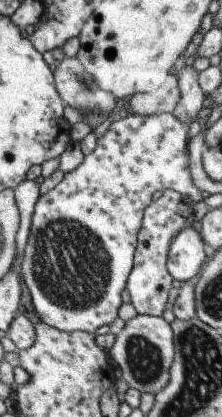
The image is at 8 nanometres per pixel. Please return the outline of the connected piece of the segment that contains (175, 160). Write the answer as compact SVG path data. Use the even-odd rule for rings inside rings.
M129 113L125 118L117 118L110 124L104 135L97 138L97 145L93 152L86 155L78 167L66 173L63 180L57 186L49 190L47 194L40 196L37 200L31 220L31 231L25 246L21 274L24 277L26 286L29 288L35 311L43 323L61 331L86 331L96 334L95 332L100 326L104 326L104 324L110 326L114 322L114 319L118 316L118 308L122 304L120 292L127 285L127 280L133 267L133 256L137 247L137 234L142 228L143 214L146 207L150 206L154 192L175 188L180 194L187 196L194 203L203 200L202 191L194 185L192 177L190 177L190 169L188 168L188 128L189 126L181 123L173 113L158 113L155 115Z

